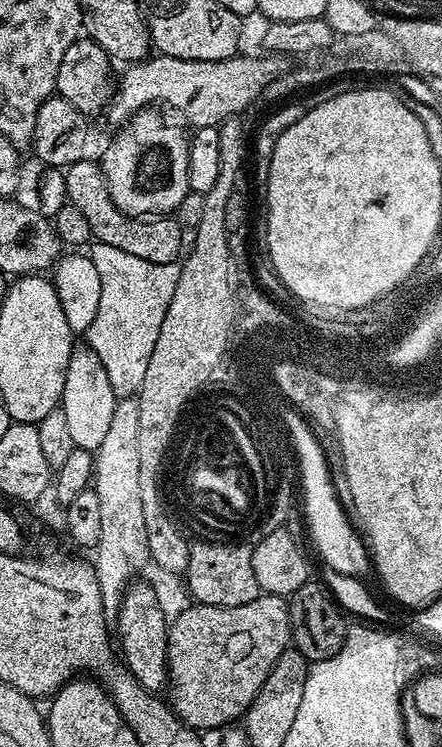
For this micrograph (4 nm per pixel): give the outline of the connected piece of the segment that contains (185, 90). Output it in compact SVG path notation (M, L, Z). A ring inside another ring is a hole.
M159 54L149 55L146 60L139 60L137 64L129 64L123 69L124 77L120 80L120 93L115 93L114 102L116 98L116 112L121 118L127 118L132 115L133 112L138 112L147 109L149 106L160 106L156 104L169 104L176 112L181 112L186 119L192 123L191 127L193 129L197 128L214 128L224 123L225 120L229 118L239 117L240 112L244 112L256 99L261 95L262 97L267 93L268 83L271 80L275 80L277 76L281 75L282 67L280 68L281 61L277 59L275 55L272 54L237 54L226 58L225 60L187 60L186 58L174 58L173 56L161 56Z

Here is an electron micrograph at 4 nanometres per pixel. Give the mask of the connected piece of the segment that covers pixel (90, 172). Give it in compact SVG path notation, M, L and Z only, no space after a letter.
M85 158L70 165L64 172L64 178L67 203L82 210L86 222L90 222L93 237L99 243L126 250L126 254L134 254L134 258L143 258L144 261L155 264L175 264L181 259L186 248L186 232L180 221L168 214L141 218L127 216L122 210L118 210L118 206L114 206L114 202L108 197L104 173L97 161L95 164L92 158Z

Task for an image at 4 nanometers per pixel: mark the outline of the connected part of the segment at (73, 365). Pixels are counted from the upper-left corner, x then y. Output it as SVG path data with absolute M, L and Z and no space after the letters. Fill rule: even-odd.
M90 346L73 347L70 362L67 363L66 382L63 384L63 398L60 406L69 423L70 438L77 448L90 449L93 452L101 446L110 427L112 414L118 401L113 386L107 377L102 360Z

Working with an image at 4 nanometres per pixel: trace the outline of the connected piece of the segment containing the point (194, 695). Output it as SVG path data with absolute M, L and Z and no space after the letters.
M261 594L246 606L210 606L189 603L185 612L180 612L171 621L168 630L168 683L172 688L170 707L190 728L223 729L239 721L261 690L279 655L290 648L293 639L292 614L285 597Z

